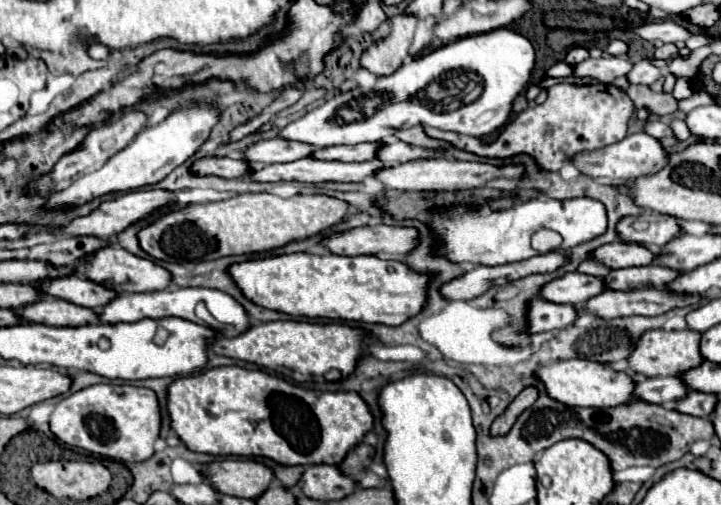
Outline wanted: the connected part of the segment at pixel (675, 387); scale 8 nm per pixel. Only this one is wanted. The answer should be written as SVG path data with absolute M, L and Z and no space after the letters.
M649 377L641 379L635 389L635 399L647 403L669 403L683 399L691 389L683 383L681 377Z

